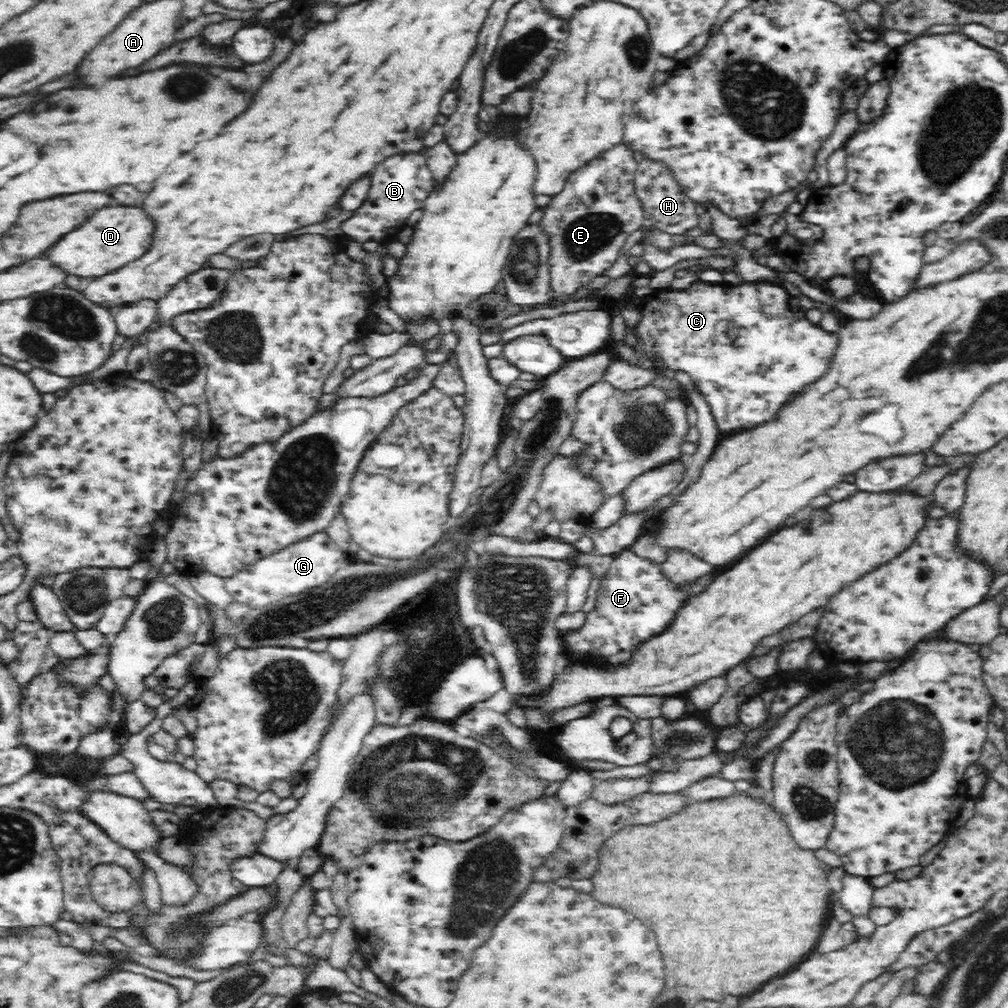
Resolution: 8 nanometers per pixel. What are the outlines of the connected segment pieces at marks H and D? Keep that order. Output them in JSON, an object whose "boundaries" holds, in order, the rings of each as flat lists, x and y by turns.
{"boundaries":[[[645,156,644,160,637,164,634,184,637,195,644,205,648,226,670,234,683,234,691,228,700,226,700,216,696,212,698,202,684,192,682,183,678,181,670,165]],[[108,206,108,208,102,208,100,212,96,212,78,230,62,236,62,240,58,240,44,254,64,274,82,276,82,278,102,276,102,274,114,272,116,268,136,260,138,256,146,254,150,248,152,232,154,232,154,226,140,208]]]}

